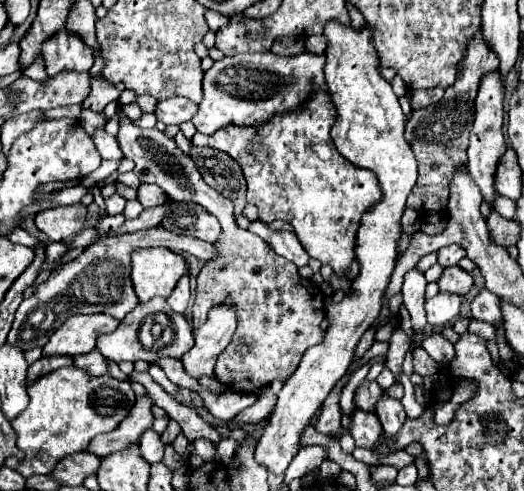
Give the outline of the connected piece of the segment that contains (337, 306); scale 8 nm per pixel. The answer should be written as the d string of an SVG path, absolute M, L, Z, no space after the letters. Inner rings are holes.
M327 21L323 35L327 39L325 83L337 107L337 123L333 125L331 137L345 159L359 167L371 169L377 175L383 199L361 219L355 247L355 255L361 263L361 273L353 279L349 297L345 297L341 303L327 303L329 329L325 341L303 353L297 371L285 381L283 389L279 391L279 401L267 421L261 439L257 441L255 461L275 475L283 475L289 467L291 459L299 451L303 431L311 425L311 419L321 409L333 385L345 375L361 335L379 317L381 299L397 261L395 241L401 233L399 219L405 211L405 201L417 179L417 161L403 137L405 115L401 111L397 95L393 93L391 83L385 81L379 71L379 53L373 43L373 29L369 29L367 25L355 29L353 25L343 25L339 21Z

